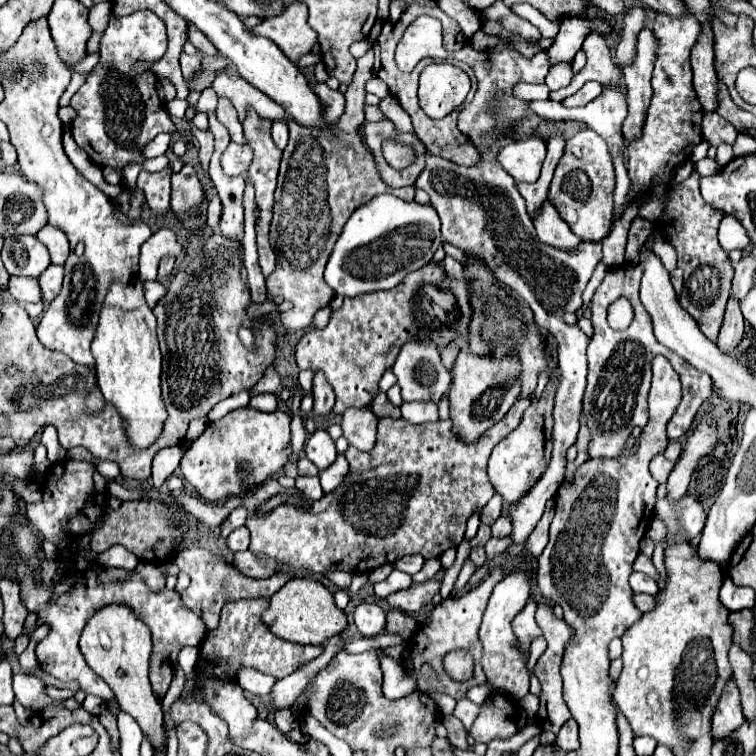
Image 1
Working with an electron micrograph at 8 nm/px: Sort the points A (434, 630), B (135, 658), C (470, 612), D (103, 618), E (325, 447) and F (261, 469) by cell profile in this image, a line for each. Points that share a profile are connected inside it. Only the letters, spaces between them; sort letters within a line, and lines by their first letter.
A C
B D
E
F

